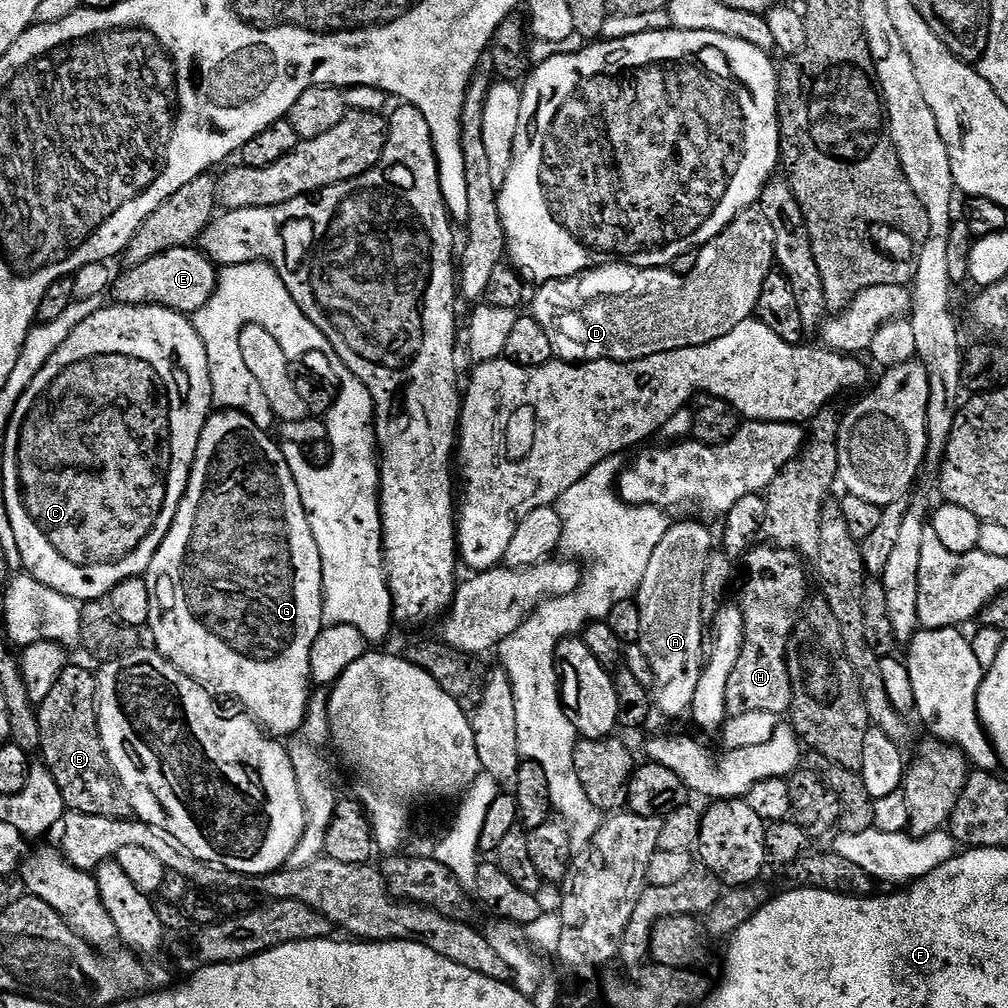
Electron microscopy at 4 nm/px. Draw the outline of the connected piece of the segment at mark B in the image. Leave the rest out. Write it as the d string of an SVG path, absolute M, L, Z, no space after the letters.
M65 667L50 694L39 705L43 759L51 769L67 807L73 812L127 820L133 815L132 796L116 777L100 737L98 680L84 668Z

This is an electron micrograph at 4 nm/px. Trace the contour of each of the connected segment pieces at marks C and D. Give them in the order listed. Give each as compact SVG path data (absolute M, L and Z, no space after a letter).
M156 304L111 307L103 306L74 329L70 338L66 339L36 376L35 387L44 388L44 393L37 398L36 405L26 412L24 440L20 452L20 464L24 464L24 492L28 492L28 512L32 512L32 520L28 520L24 512L20 512L20 500L16 500L16 480L12 480L12 468L8 468L7 504L12 504L12 511L8 514L10 522L16 520L13 524L14 537L21 550L23 567L38 582L58 590L71 600L81 602L105 599L112 593L114 586L126 582L126 578L144 576L151 569L152 559L156 557L166 534L172 529L176 515L182 511L183 504L180 503L184 500L188 479L194 473L200 435L204 433L204 427L214 408L207 348L193 321L185 313L176 312L173 308L159 308Z
M760 210L741 212L739 218L723 234L715 236L713 240L699 249L699 254L698 268L688 276L680 276L668 268L639 268L636 264L613 262L590 268L587 272L581 272L579 276L571 276L565 280L543 281L536 289L536 297L530 307L531 315L535 316L537 322L544 327L552 343L555 355L564 362L587 362L590 360L623 360L627 362L669 352L675 348L697 348L703 344L709 344L726 334L730 334L734 330L734 326L753 319L754 313L759 306L759 298L763 293L763 288L768 277L773 274L774 265L777 263L776 234L773 224L769 219L765 219L764 213Z

